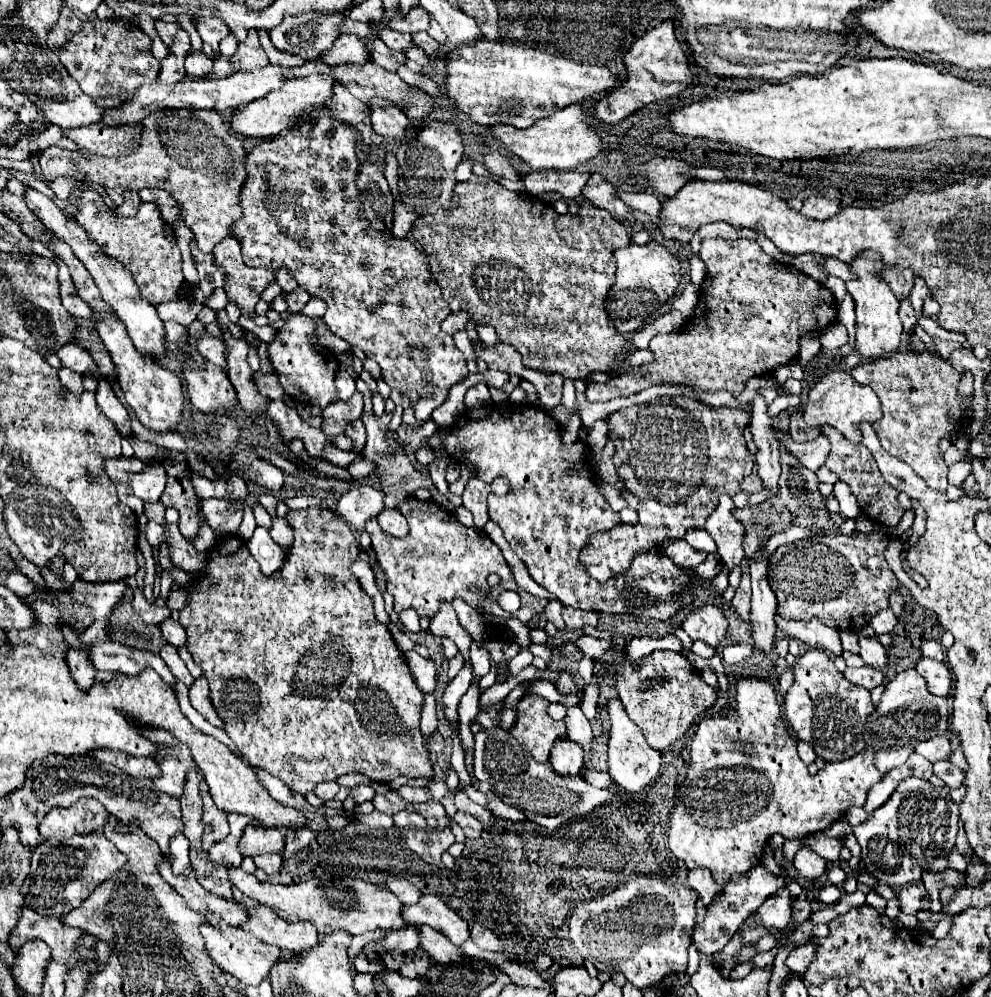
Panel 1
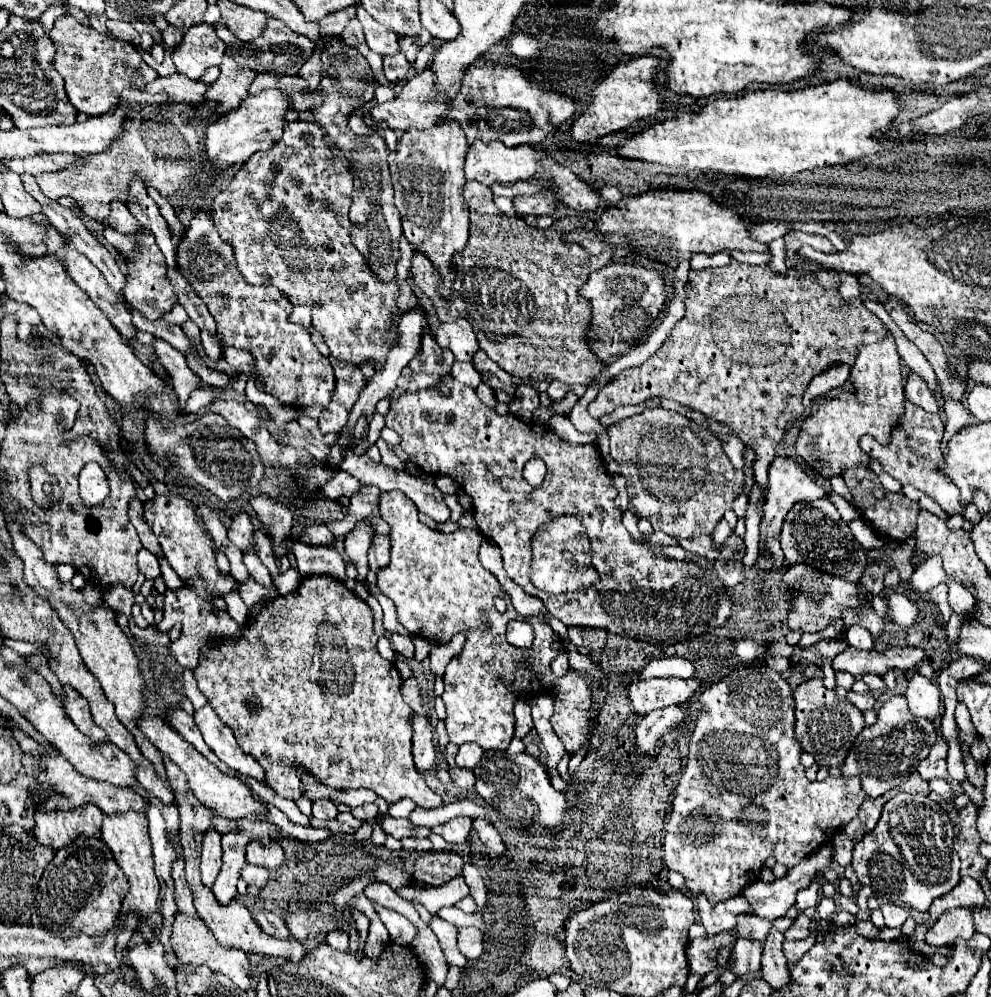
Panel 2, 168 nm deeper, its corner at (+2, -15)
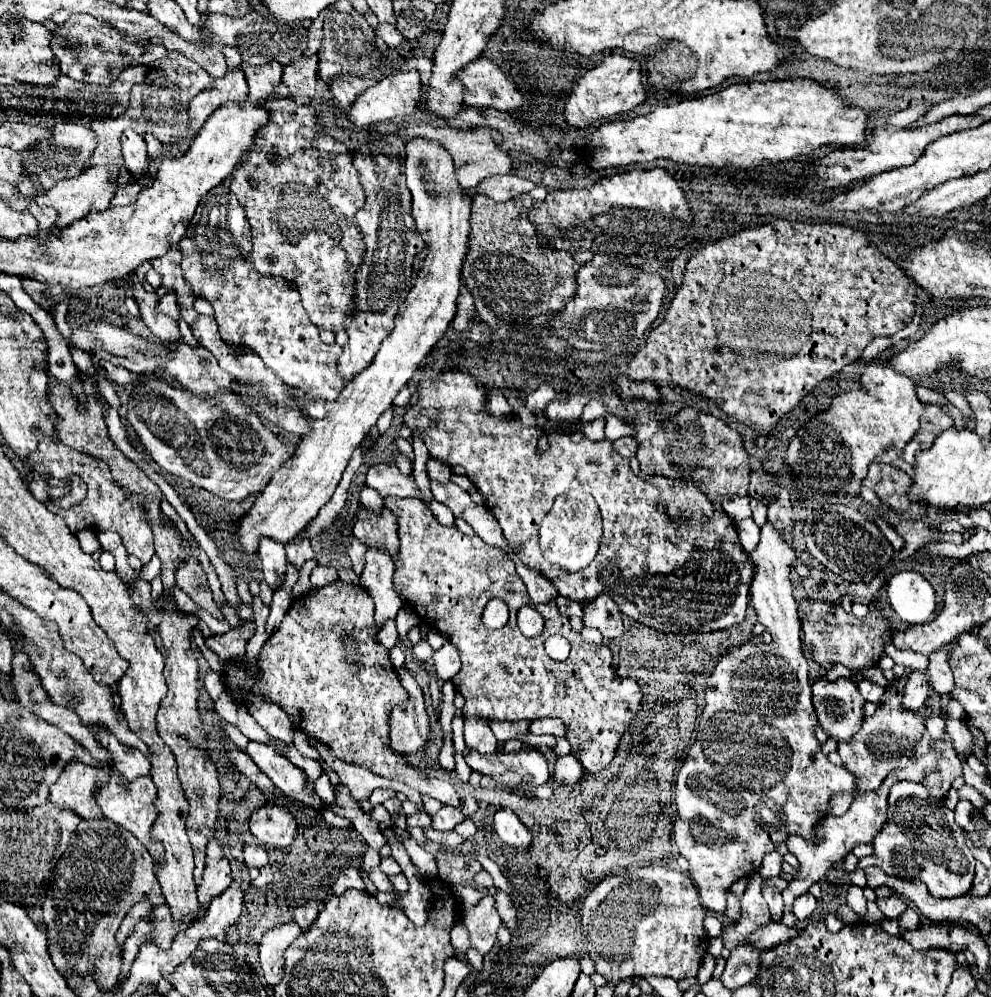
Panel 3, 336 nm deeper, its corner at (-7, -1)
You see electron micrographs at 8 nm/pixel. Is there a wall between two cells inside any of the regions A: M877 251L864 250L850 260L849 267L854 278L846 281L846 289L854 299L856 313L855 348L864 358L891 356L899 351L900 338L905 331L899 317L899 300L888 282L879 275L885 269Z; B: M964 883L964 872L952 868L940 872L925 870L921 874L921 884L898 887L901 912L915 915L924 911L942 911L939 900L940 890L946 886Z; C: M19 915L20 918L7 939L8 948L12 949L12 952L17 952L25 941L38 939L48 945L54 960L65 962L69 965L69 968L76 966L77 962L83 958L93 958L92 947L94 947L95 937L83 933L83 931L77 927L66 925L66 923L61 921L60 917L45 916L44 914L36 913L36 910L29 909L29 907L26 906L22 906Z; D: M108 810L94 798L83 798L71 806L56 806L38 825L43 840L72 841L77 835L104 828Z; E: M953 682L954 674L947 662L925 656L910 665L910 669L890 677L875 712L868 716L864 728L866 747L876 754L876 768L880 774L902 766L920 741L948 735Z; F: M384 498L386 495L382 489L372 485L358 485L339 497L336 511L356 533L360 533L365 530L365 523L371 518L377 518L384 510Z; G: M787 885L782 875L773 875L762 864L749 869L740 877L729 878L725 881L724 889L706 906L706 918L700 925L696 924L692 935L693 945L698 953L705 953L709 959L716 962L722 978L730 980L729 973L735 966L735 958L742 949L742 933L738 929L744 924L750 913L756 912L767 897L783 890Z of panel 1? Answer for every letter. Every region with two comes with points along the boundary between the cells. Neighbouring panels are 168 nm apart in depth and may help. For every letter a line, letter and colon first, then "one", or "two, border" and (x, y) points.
A: one
B: two, border (920, 884), (931, 899), (929, 910)
C: one
D: one
E: two, border (913, 664), (931, 692), (943, 697), (949, 697)
F: one
G: two, border (737, 929), (723, 947), (712, 955), (712, 958)

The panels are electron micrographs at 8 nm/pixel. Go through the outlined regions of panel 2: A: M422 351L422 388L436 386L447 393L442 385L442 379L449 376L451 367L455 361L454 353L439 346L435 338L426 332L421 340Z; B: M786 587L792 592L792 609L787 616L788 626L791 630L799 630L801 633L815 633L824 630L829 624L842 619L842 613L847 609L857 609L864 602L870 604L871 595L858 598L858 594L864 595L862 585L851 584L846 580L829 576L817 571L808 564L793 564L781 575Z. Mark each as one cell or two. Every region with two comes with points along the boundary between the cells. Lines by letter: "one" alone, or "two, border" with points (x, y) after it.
A: one
B: one

